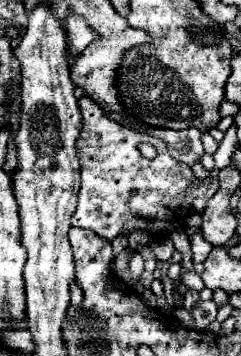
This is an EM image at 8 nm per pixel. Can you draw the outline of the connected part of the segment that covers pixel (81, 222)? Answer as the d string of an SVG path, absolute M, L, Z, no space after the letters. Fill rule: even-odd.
M80 99L78 105L82 111L82 133L78 139L82 181L71 225L90 229L108 241L120 233L132 231L170 235L174 229L182 229L186 215L192 211L202 213L206 209L208 199L218 189L218 179L196 179L188 165L178 163L168 155L164 141L130 131L110 117L104 117L100 107L88 99ZM140 143L154 145L158 155L146 159L138 149Z

